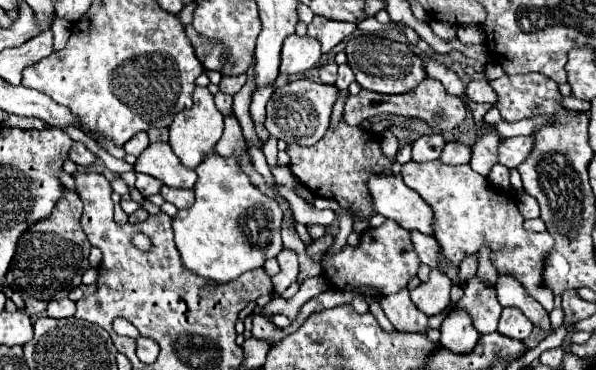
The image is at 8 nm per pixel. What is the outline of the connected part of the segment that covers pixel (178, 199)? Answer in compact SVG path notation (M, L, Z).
M162 185L160 195L164 197L164 201L176 205L178 209L186 209L186 207L194 205L194 191L192 189L174 189L174 187Z

